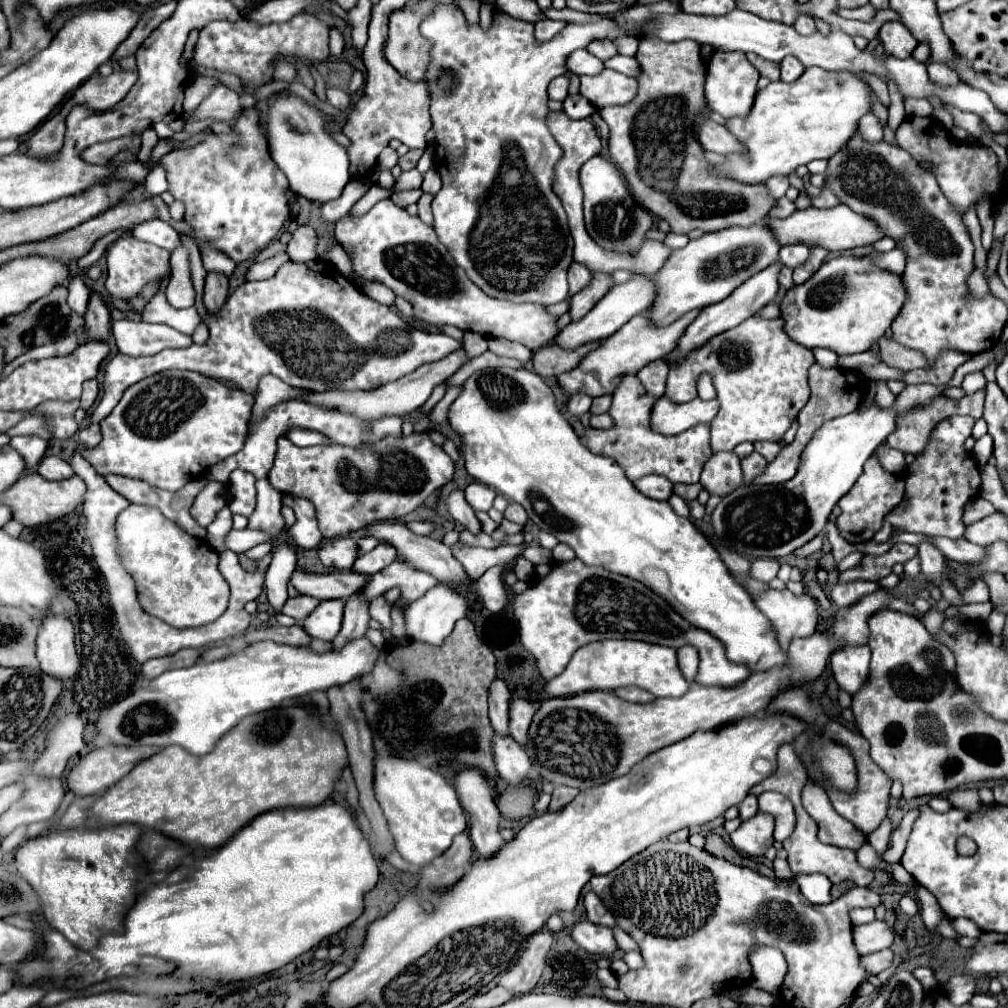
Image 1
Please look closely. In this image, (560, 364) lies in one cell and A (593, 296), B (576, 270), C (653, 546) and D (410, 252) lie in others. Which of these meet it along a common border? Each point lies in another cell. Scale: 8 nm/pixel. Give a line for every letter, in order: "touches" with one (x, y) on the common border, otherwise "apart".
A: apart
B: apart
C: touches (535, 371)
D: touches (542, 346)

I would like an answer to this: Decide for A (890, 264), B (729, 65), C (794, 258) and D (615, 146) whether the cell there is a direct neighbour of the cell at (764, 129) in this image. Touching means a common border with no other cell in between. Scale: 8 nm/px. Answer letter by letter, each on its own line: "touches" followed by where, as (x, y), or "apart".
A: apart
B: touches (748, 114)
C: apart
D: touches (733, 177)

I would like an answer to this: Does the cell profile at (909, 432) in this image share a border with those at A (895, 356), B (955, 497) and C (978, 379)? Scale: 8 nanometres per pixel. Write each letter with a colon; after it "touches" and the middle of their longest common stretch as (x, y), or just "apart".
A: apart
B: touches (941, 421)
C: touches (976, 391)

